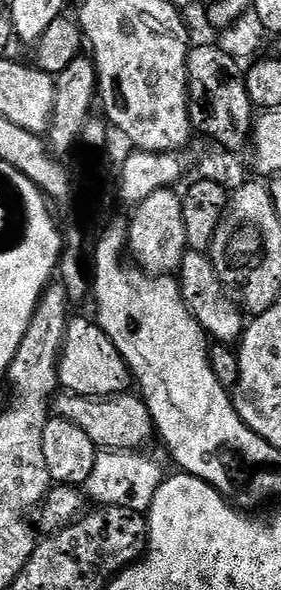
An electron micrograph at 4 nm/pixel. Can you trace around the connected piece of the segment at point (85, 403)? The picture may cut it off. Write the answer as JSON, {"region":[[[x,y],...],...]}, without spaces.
{"region":[[[59,393],[54,396],[53,411],[58,418],[85,429],[89,441],[93,441],[96,448],[108,452],[134,452],[146,448],[151,435],[153,439],[156,434],[155,423],[151,420],[146,402],[135,393],[108,395],[97,399],[88,399],[86,395]]]}

